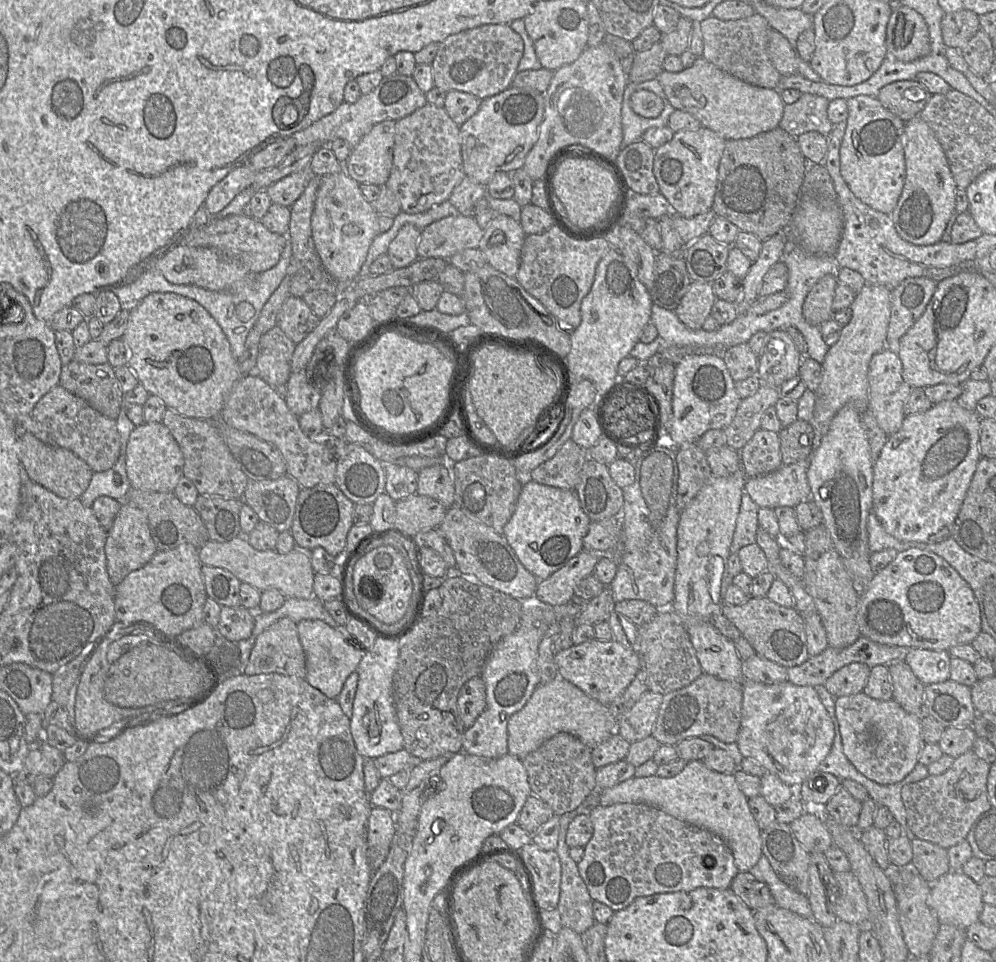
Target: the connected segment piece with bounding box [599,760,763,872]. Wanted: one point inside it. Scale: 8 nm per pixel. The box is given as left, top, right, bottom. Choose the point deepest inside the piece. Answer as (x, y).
(699, 796)

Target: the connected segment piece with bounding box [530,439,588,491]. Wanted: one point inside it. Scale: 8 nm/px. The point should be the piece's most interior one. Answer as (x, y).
(563, 470)

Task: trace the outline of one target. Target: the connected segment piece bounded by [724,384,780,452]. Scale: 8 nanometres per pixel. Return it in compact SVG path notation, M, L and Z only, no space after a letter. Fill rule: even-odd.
M761 384L753 395L742 399L732 422L724 429L726 445L735 451L741 451L755 432L761 429L764 412L769 407L774 407L779 395L779 389Z

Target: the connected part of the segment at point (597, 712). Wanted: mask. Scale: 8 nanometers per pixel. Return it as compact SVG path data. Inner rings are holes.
M557 676L548 683L539 684L525 706L514 713L508 720L508 754L522 760L528 754L537 750L552 736L565 732L577 737L591 749L597 747L616 731L617 718L608 705L590 698L574 684Z

